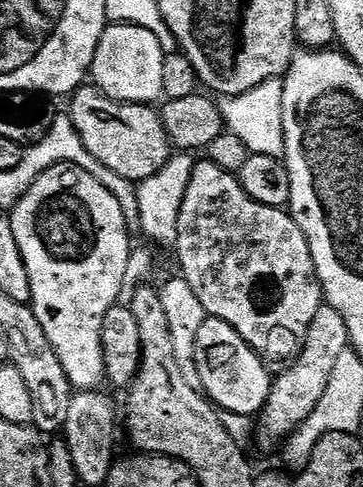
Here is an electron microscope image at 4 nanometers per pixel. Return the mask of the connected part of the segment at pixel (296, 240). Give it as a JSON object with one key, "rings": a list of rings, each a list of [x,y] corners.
{"rings":[[[208,159],[198,160],[183,195],[175,252],[181,260],[180,276],[190,285],[208,316],[226,321],[262,361],[281,367],[301,352],[307,331],[323,304],[323,294],[307,239],[285,209],[255,203],[234,174],[215,167]]]}

